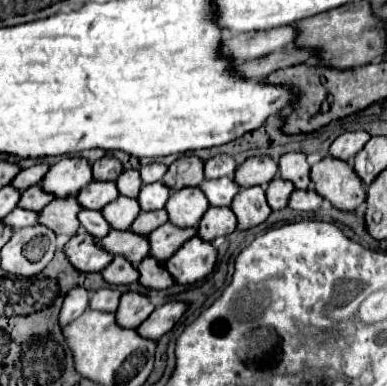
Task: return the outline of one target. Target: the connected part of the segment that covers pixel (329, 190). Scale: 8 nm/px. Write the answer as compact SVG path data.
M323 158L311 166L311 182L319 196L329 200L337 210L353 212L365 202L365 190L359 176L347 162L337 158Z

